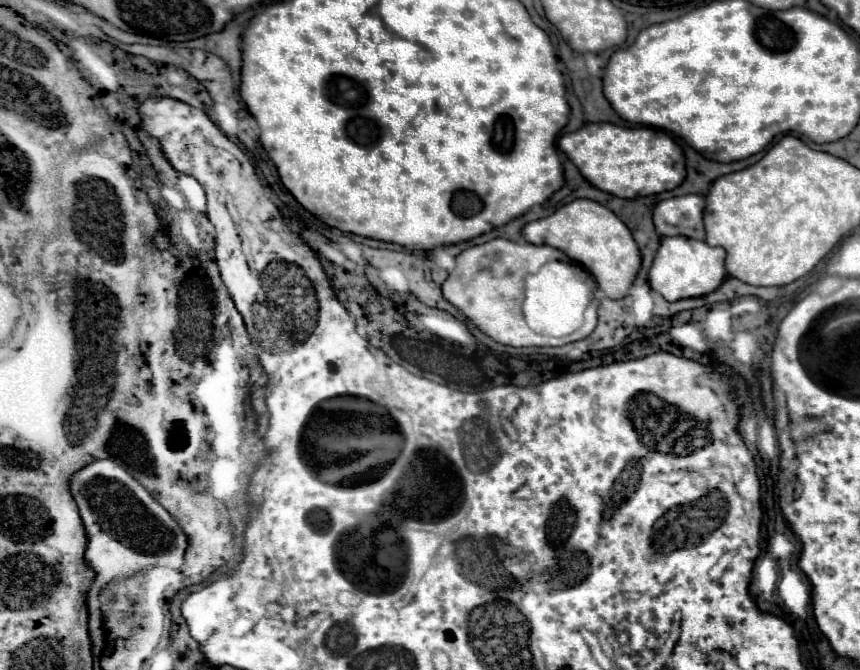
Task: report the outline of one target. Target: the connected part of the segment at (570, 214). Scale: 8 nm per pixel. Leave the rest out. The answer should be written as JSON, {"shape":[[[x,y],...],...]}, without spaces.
{"shape":[[[574,199],[552,215],[530,221],[522,229],[522,237],[534,245],[550,245],[568,255],[574,263],[582,265],[596,281],[598,289],[610,299],[626,297],[630,285],[640,269],[640,251],[628,227],[604,205],[592,199]]]}

